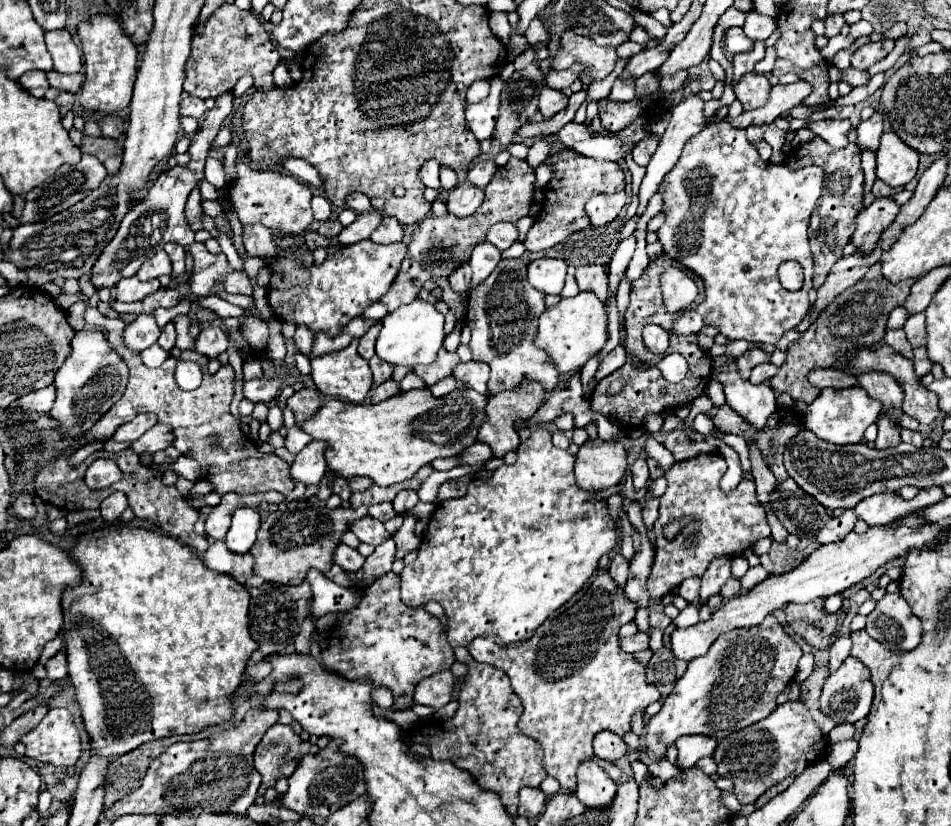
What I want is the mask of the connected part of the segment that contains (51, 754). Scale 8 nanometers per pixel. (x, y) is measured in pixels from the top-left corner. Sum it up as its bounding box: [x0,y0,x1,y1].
[20,708,80,766]

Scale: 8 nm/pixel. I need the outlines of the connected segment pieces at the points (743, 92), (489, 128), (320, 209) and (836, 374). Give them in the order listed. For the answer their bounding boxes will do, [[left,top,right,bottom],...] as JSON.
[[734,74,770,110],[466,76,504,140],[312,196,332,222],[808,368,858,388]]

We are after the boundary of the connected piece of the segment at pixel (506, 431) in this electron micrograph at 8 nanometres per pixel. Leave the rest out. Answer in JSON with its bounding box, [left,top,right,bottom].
[478,382,546,458]

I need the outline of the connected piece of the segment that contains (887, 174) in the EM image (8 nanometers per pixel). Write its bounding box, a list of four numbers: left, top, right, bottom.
[876,132,920,186]

